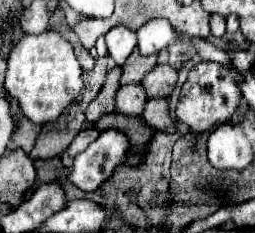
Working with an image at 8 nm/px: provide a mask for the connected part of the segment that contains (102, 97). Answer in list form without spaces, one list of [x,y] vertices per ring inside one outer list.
[[[116,66],[114,70],[110,70],[106,74],[106,80],[104,80],[104,86],[102,90],[98,92],[98,96],[88,104],[88,110],[86,110],[86,118],[88,122],[96,122],[100,116],[104,114],[110,114],[114,112],[114,96],[120,88],[120,66]]]

